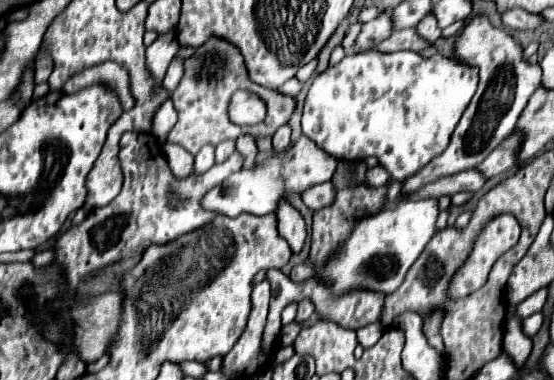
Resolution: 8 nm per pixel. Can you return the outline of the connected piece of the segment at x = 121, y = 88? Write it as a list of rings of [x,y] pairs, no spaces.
[[[104,62],[104,64],[92,66],[88,70],[74,75],[64,85],[63,92],[65,94],[74,94],[78,90],[94,84],[102,84],[102,86],[112,88],[124,110],[132,106],[132,96],[128,92],[128,72],[122,66],[114,64],[114,62]]]

